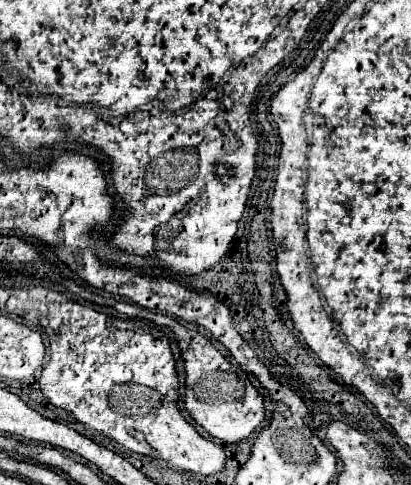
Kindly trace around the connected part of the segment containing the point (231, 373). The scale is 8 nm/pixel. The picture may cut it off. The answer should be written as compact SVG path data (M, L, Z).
M113 298L107 300L107 304L113 306L115 310L119 310L121 314L127 314L127 316L143 316L145 320L151 320L151 322L157 322L157 324L163 324L163 326L169 326L175 332L175 336L179 338L179 348L183 350L185 372L187 372L187 378L191 380L191 388L187 388L187 378L185 378L185 398L183 398L185 400L185 408L187 408L187 412L213 438L217 438L223 444L233 444L233 442L241 442L241 440L249 438L257 428L261 428L259 424L265 422L265 402L263 402L263 396L255 390L255 386L249 380L249 376L241 368L237 368L235 362L227 360L221 354L221 350L207 336L203 336L199 332L193 332L193 330L187 330L185 326L181 326L171 316L153 314L149 310L143 310L141 306L135 306L135 304L127 304L127 302L113 300Z

